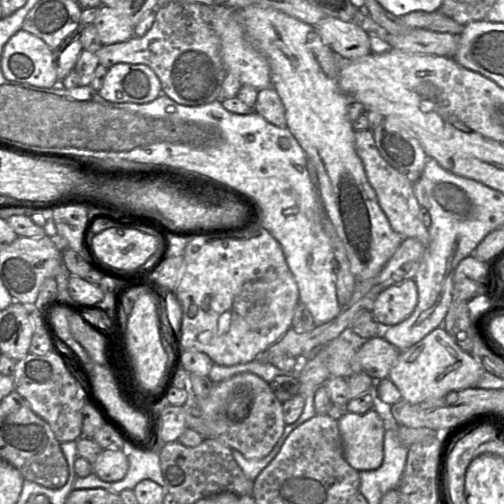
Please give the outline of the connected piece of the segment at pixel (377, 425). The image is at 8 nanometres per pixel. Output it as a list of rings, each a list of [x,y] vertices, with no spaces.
[[[346,412],[338,420],[346,462],[357,471],[377,469],[383,460],[384,423],[377,412]]]

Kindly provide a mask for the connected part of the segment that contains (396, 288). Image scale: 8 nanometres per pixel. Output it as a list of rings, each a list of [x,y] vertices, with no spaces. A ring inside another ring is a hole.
[[[414,279],[395,283],[377,295],[370,311],[382,328],[391,327],[407,319],[418,301]]]

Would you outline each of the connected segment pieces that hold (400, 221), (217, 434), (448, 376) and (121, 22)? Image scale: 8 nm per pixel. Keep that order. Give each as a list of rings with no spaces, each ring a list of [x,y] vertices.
[[[368,129],[355,131],[354,145],[362,161],[368,182],[375,191],[378,204],[385,213],[391,228],[403,239],[415,238],[426,248],[430,242],[430,236],[428,228],[419,218],[420,205],[413,192],[413,183],[382,158],[376,148],[372,131]]]
[[[251,372],[239,373],[213,383],[209,394],[198,400],[198,406],[208,420],[211,438],[238,450],[248,460],[266,457],[281,437],[286,425],[282,403],[271,390],[269,383]]]
[[[438,327],[410,348],[400,351],[388,379],[398,388],[401,399],[415,404],[475,387],[483,373],[482,367],[457,345],[445,329]]]
[[[106,5],[98,8],[93,25],[98,32],[102,46],[124,42],[134,36],[134,26],[131,21]]]

